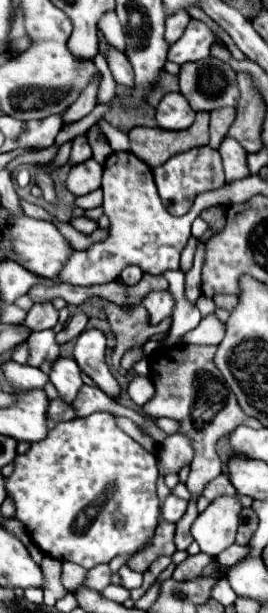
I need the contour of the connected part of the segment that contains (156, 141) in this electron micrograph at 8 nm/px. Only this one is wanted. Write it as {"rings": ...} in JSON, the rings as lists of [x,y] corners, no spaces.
{"rings":[[[198,113],[192,127],[188,127],[184,131],[134,127],[128,133],[130,149],[148,167],[152,167],[152,169],[160,167],[176,153],[208,145],[208,141],[210,141],[208,119],[210,119],[208,113]]]}

